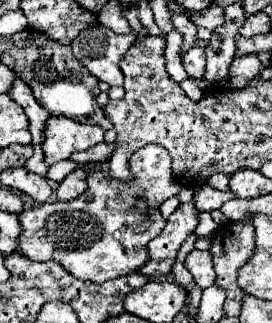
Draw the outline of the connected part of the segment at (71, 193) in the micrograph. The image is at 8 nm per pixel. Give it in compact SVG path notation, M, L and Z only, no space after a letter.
M75 171L75 173L71 173L65 181L59 183L59 187L57 187L57 201L77 199L85 189L87 189L85 175L83 175L81 171Z

